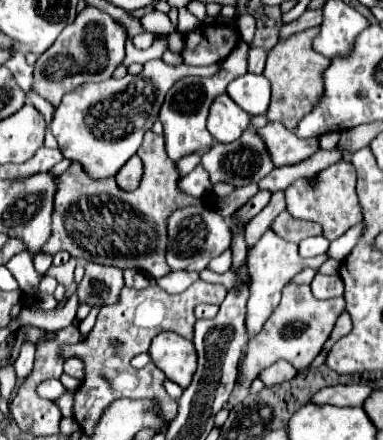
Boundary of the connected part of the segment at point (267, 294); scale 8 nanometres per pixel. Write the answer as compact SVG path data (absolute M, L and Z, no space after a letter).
M273 229L261 235L261 239L247 249L247 273L249 273L249 301L247 301L247 333L249 339L255 337L273 309L279 305L281 289L305 267L317 269L327 261L327 255L317 255L315 259L301 259L297 253L297 245L279 237Z

